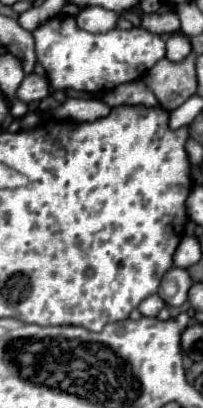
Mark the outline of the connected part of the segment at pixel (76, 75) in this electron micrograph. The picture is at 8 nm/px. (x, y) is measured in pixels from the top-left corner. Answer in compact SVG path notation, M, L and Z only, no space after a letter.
M53 16L51 20L39 24L33 30L37 62L47 70L51 86L55 90L89 90L89 92L107 92L119 84L139 80L155 62L165 58L165 40L159 34L151 34L145 28L131 28L131 30L109 30L105 34L91 34L77 26L75 16Z

